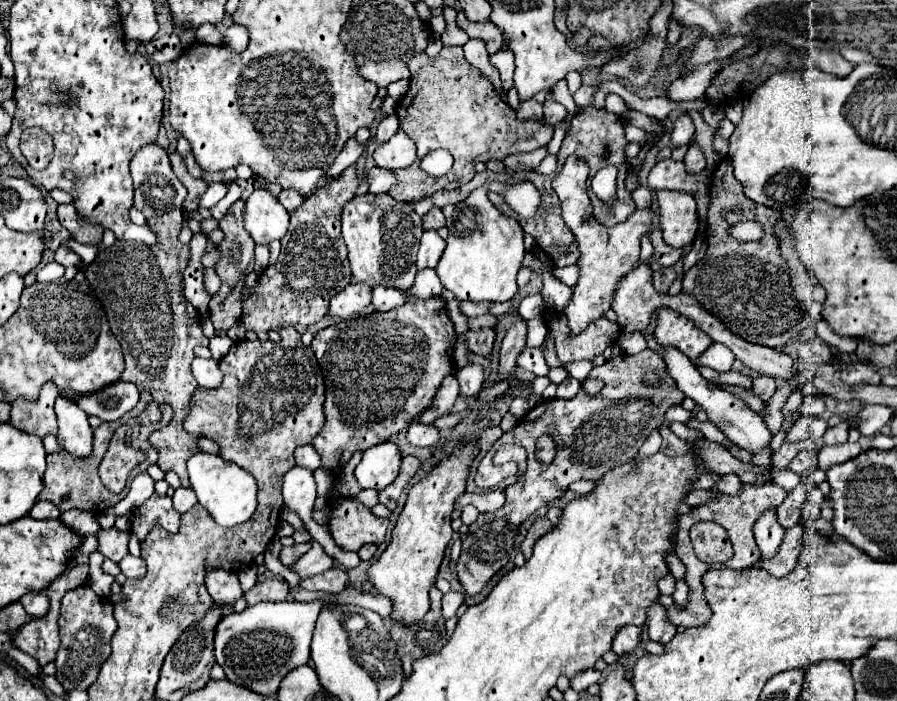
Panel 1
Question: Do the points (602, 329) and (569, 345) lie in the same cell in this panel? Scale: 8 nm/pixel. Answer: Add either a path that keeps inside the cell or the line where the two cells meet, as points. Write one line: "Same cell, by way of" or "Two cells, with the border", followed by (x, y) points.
Same cell, by way of (586, 339)

